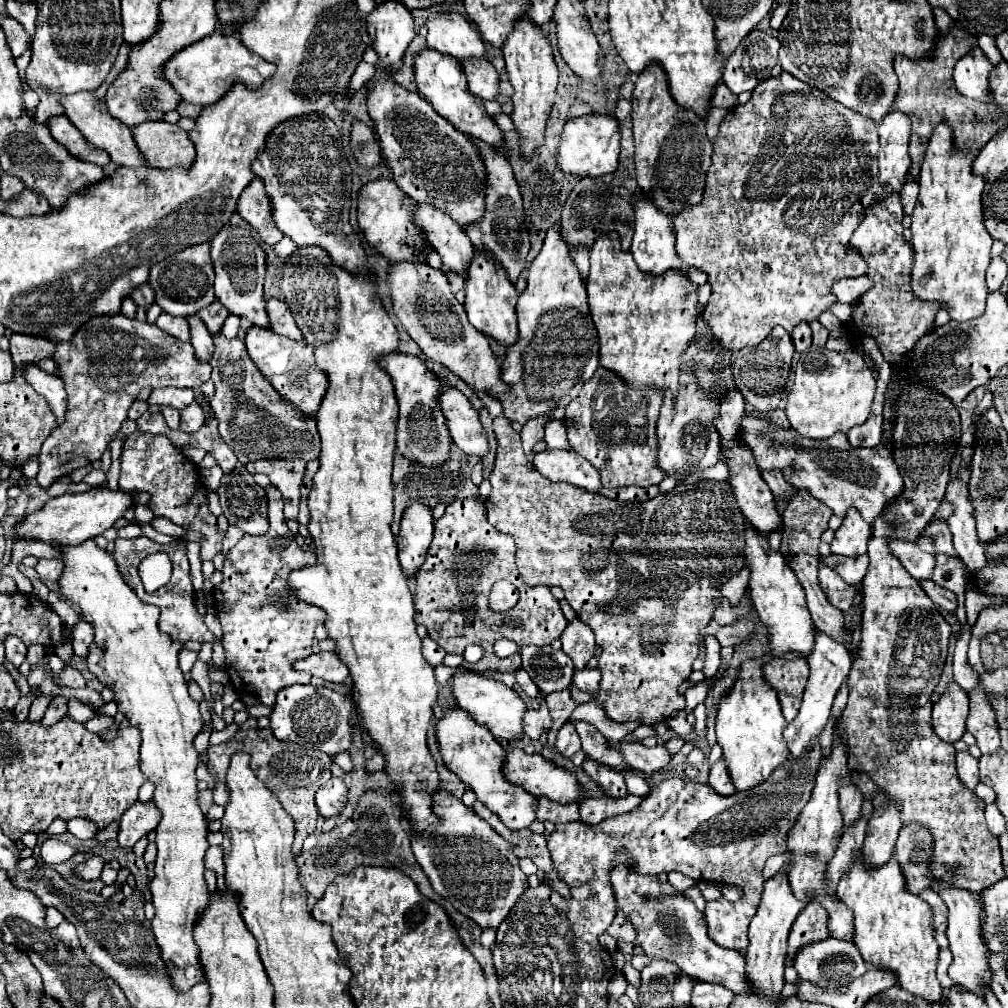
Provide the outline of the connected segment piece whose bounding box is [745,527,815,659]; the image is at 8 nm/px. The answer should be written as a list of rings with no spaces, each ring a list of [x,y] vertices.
[[[753,527],[745,529],[745,537],[747,537],[745,557],[751,569],[751,579],[749,579],[751,601],[759,613],[761,623],[767,627],[771,655],[785,657],[787,653],[797,653],[799,657],[805,659],[807,653],[811,653],[811,647],[815,645],[815,625],[811,623],[811,615],[807,611],[805,591],[801,583],[795,579],[793,569],[787,567],[785,555],[781,551],[771,549],[767,537],[759,535]]]

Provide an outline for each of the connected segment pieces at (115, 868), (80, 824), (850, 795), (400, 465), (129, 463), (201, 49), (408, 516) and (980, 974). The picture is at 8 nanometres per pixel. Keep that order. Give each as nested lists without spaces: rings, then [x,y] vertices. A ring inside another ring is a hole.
[[[112,860],[108,863],[105,863],[103,867],[103,873],[101,873],[101,881],[105,885],[111,885],[117,881],[117,874],[119,873],[121,866],[117,860]]]
[[[71,819],[71,821],[67,821],[67,825],[69,825],[69,833],[75,835],[77,839],[81,839],[81,841],[97,837],[95,823],[89,821],[89,819]]]
[[[849,783],[839,789],[839,807],[843,813],[843,827],[847,829],[853,821],[859,819],[861,815],[861,803],[863,795],[855,783]]]
[[[395,453],[395,465],[393,465],[393,483],[397,485],[407,473],[409,473],[409,469],[411,469],[411,465],[409,465],[409,461],[401,455],[401,453]]]
[[[135,431],[127,437],[121,453],[121,477],[119,487],[125,491],[149,491],[153,495],[149,507],[157,517],[167,517],[173,523],[203,533],[207,539],[201,543],[201,557],[213,559],[221,551],[223,533],[215,529],[215,517],[207,509],[207,491],[201,487],[201,477],[195,473],[195,465],[175,451],[165,435],[145,435]]]
[[[215,31],[205,39],[195,41],[193,45],[175,53],[165,63],[165,75],[171,81],[171,85],[183,95],[185,101],[205,107],[223,99],[229,93],[229,89],[237,83],[245,85],[247,89],[257,89],[271,75],[275,75],[275,65],[251,53],[237,37],[221,35],[219,31]]]
[[[413,503],[405,509],[401,519],[401,531],[397,535],[399,561],[405,577],[417,577],[419,567],[425,561],[427,549],[433,539],[431,509],[421,503]]]
[[[937,879],[937,893],[949,907],[949,921],[947,921],[947,939],[949,939],[949,949],[953,953],[953,963],[949,967],[949,977],[963,985],[969,991],[975,991],[983,995],[981,981],[989,983],[991,971],[987,965],[987,947],[983,945],[981,939],[981,927],[979,927],[979,913],[981,913],[981,903],[979,895],[973,891],[963,891],[957,887],[951,887],[951,883],[943,883],[943,879]]]

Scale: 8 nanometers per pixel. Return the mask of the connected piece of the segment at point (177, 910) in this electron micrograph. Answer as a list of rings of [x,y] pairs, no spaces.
[[[93,539],[83,541],[79,545],[61,545],[55,543],[57,549],[61,549],[63,559],[63,575],[59,579],[61,595],[65,601],[71,601],[81,607],[81,619],[93,625],[95,629],[95,641],[89,645],[87,665],[89,671],[105,685],[113,689],[113,701],[119,705],[119,711],[125,713],[125,717],[131,721],[131,725],[137,725],[141,729],[141,771],[149,781],[155,783],[155,803],[163,813],[161,823],[157,825],[157,861],[155,861],[155,879],[149,883],[149,891],[153,895],[155,905],[155,917],[151,919],[151,929],[155,933],[155,941],[161,947],[161,955],[165,963],[169,965],[171,979],[175,983],[177,991],[187,991],[195,983],[203,981],[203,969],[199,965],[199,947],[193,941],[193,929],[199,921],[199,915],[207,907],[209,891],[207,883],[203,879],[203,855],[209,847],[207,843],[207,823],[205,815],[201,813],[197,805],[197,779],[195,769],[199,755],[193,747],[193,739],[203,727],[199,703],[193,701],[187,693],[187,683],[177,667],[177,655],[181,647],[197,647],[195,643],[175,643],[167,635],[163,635],[157,629],[159,621],[159,607],[141,603],[137,595],[131,591],[131,587],[123,581],[119,575],[115,559],[105,551],[99,549]]]

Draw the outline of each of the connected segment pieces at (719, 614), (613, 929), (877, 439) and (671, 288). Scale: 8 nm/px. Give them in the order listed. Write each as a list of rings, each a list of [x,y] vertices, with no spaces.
[[[743,597],[743,601],[741,601],[737,607],[733,607],[727,599],[723,599],[723,601],[719,603],[717,611],[715,611],[715,621],[717,621],[719,625],[729,625],[729,623],[733,623],[735,619],[739,619],[741,615],[745,615],[747,611],[749,611],[749,599],[747,599],[747,597]]]
[[[617,909],[617,915],[615,915],[613,923],[609,925],[607,933],[609,933],[613,939],[617,939],[617,941],[631,941],[631,943],[635,941],[635,935],[637,935],[635,927],[633,927],[631,921],[627,919],[627,915],[623,915],[621,909]]]
[[[871,415],[867,419],[867,423],[855,427],[853,431],[849,431],[849,441],[855,447],[873,447],[877,449],[883,441],[883,417],[881,415]]]
[[[599,235],[591,247],[591,269],[587,277],[589,309],[599,333],[599,365],[615,371],[629,387],[641,389],[643,385],[655,385],[659,389],[679,389],[679,357],[695,337],[697,287],[689,281],[685,271],[665,271],[663,275],[647,275],[639,271],[631,251],[621,251],[619,235]]]

